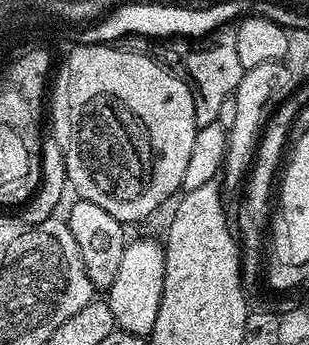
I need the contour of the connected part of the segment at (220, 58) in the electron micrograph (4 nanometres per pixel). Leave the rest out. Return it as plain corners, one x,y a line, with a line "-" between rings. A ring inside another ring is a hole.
231,26
216,28
214,32
198,39
198,43
192,43
184,38
164,40
158,45
158,48
157,59
163,67
168,68
171,64
179,66
179,62
189,62
189,68
195,74
193,86
197,91
193,95
193,102
199,103
195,109
196,125
204,128
216,123
220,119
219,111
222,108
224,111
228,107
245,71
241,66
241,58
237,55
235,28
-
193,46
197,46
197,52
191,52

